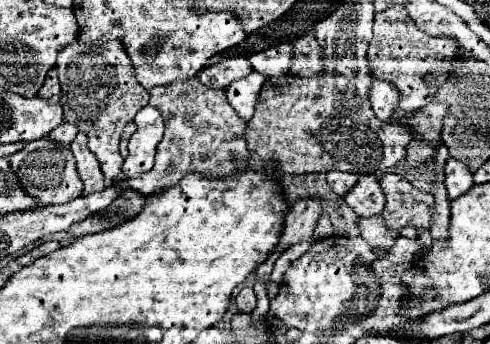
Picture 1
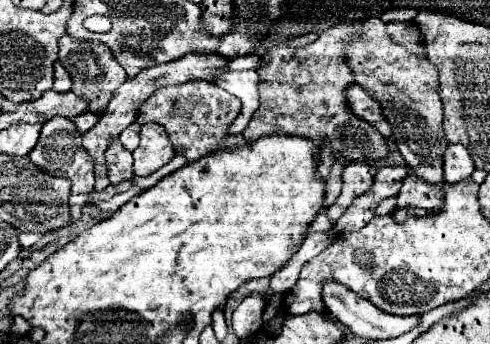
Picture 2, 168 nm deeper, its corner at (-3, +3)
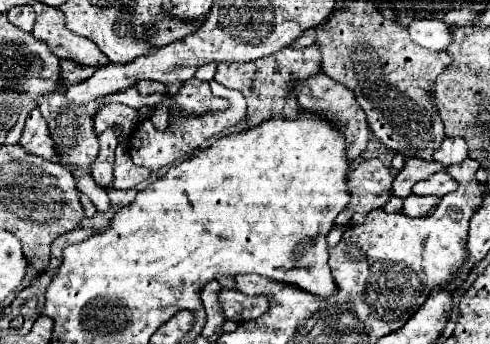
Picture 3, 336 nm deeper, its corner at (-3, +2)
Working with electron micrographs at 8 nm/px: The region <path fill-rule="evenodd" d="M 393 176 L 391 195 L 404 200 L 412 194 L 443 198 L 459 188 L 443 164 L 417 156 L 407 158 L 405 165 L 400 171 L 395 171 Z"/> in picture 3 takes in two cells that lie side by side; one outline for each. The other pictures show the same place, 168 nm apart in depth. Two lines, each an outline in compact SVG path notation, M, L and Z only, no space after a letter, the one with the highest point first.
M417 156L407 158L400 171L393 173L391 195L405 200L408 195L412 195L412 187L415 186L415 183L424 181L443 168L441 163L427 161Z
M446 168L436 171L434 175L424 181L415 183L412 187L412 194L417 196L437 196L443 198L444 195L454 193L459 188L459 184L452 179Z

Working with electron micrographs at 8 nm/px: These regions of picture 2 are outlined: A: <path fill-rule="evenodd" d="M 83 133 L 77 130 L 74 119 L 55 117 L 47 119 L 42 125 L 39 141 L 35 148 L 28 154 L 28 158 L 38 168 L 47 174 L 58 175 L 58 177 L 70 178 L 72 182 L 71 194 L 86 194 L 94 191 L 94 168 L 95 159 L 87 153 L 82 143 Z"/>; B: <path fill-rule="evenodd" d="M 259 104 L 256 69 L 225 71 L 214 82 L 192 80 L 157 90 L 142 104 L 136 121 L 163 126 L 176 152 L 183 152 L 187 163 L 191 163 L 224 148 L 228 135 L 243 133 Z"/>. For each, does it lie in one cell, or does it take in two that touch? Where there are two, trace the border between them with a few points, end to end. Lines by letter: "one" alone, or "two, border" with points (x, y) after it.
A: one
B: two, border (213, 82), (232, 93), (241, 103), (238, 114), (226, 128), (228, 134)

